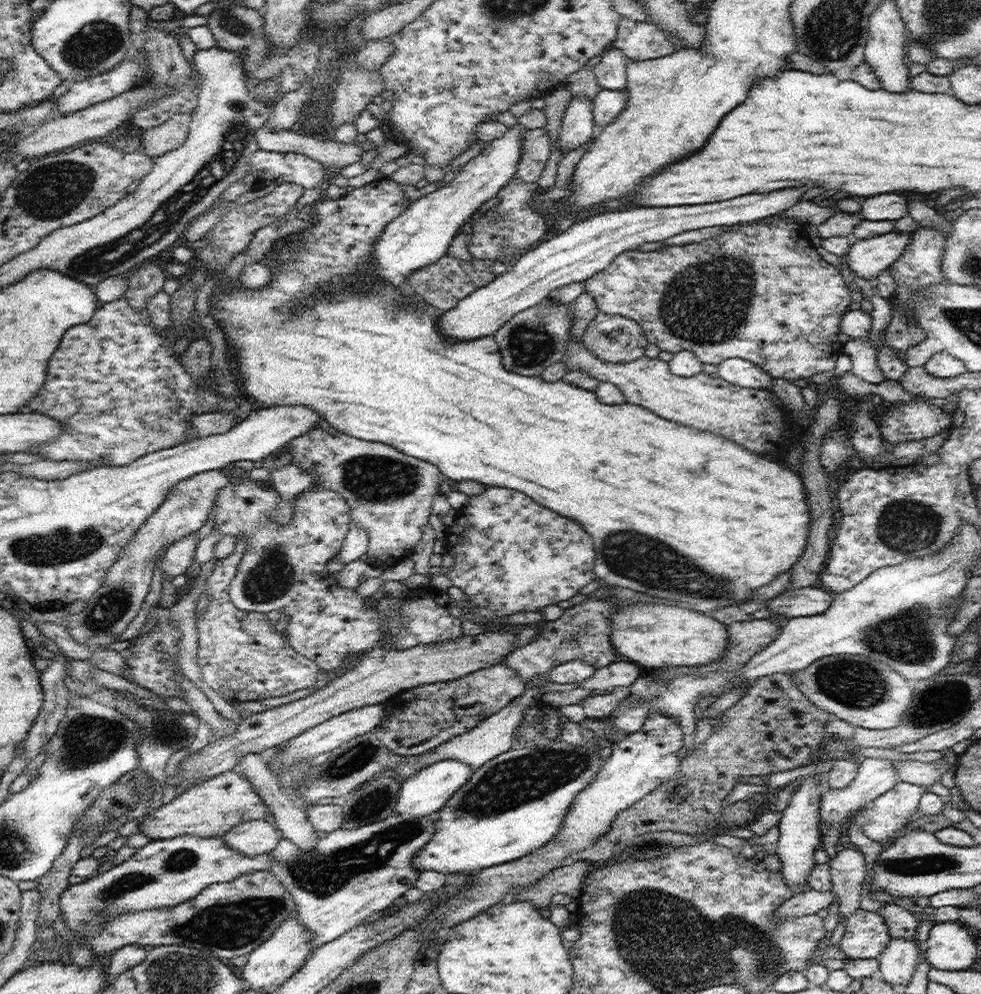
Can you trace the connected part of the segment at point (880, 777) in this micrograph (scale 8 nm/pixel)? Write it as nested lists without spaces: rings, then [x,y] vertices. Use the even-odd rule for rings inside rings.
[[[862,758],[854,780],[841,789],[824,788],[820,797],[819,820],[832,826],[843,826],[852,812],[860,812],[863,807],[872,804],[881,794],[898,783],[895,766],[902,760]]]

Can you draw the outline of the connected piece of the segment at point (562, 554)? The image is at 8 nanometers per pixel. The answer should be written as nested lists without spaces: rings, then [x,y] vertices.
[[[498,486],[484,488],[486,491],[470,496],[470,502],[458,510],[456,520],[446,528],[444,541],[447,552],[454,557],[454,565],[446,576],[472,602],[472,614],[496,622],[516,612],[542,610],[548,604],[568,601],[578,595],[586,584],[597,579],[594,568],[596,552],[590,534],[574,520],[536,504],[522,492]]]

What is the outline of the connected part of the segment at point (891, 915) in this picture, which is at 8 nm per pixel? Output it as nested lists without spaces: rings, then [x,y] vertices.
[[[886,903],[878,914],[883,916],[891,938],[916,938],[920,917],[902,906]]]

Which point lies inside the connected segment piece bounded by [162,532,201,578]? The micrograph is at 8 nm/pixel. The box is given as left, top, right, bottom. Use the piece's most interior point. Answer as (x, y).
(178, 556)

